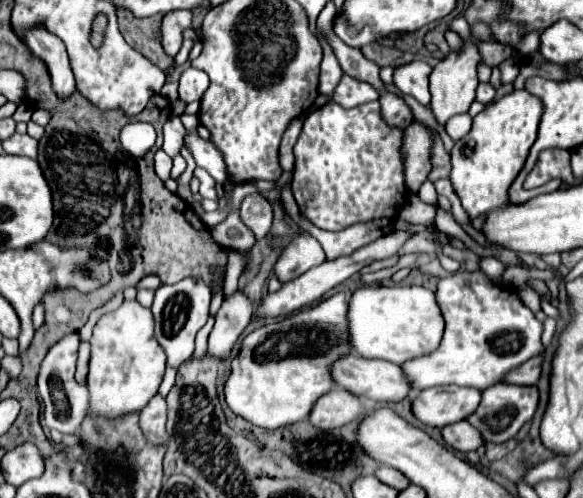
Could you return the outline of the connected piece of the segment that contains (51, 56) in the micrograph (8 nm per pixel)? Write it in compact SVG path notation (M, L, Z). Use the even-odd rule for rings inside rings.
M37 24L23 34L23 42L31 48L31 52L37 58L41 58L47 64L57 96L69 96L75 90L75 78L61 38L53 36L43 24Z

